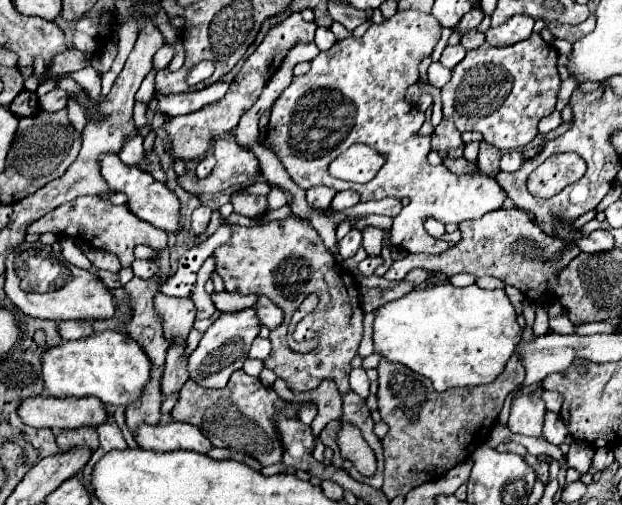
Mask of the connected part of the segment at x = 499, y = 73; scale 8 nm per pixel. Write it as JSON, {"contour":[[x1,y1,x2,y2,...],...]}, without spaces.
{"contour":[[537,32,505,48,483,42,479,48,467,52,465,60,453,68,449,84,441,88,443,116,451,118,459,132,481,132,495,148,523,148,537,136,539,120,555,110,561,84,555,62,555,48]]}

